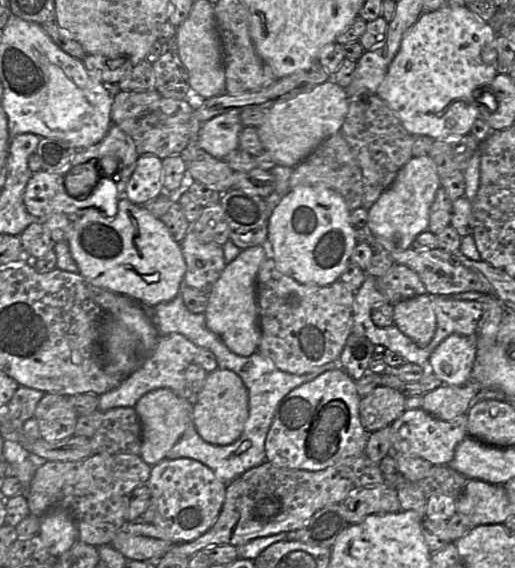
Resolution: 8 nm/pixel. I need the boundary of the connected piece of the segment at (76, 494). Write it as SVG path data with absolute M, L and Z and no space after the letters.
M97 453L78 461L46 462L36 470L26 490L25 497L30 515L39 518L42 518L54 508L68 511L77 526L77 541L94 547L100 547L111 544L119 529L127 522L127 512L132 492L138 487L147 485L150 475L151 466L144 462L139 455Z

